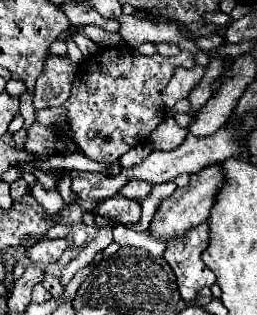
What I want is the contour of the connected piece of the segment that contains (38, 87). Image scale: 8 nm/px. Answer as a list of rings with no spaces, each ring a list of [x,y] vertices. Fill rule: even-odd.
[[[47,55],[41,75],[37,77],[33,91],[35,109],[61,107],[71,91],[71,79],[77,75],[77,65],[67,55]]]

